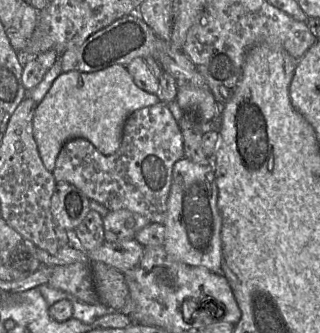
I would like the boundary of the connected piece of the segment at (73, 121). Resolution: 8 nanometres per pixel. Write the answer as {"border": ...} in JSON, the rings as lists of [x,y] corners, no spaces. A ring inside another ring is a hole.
{"border":[[[112,65],[95,72],[62,72],[53,82],[51,88],[36,106],[33,116],[33,136],[37,143],[39,155],[45,168],[52,172],[63,145],[74,138],[83,138],[91,142],[103,155],[114,154],[120,147],[123,128],[127,118],[136,110],[162,103],[155,94],[140,89],[134,82],[127,68]]]}

